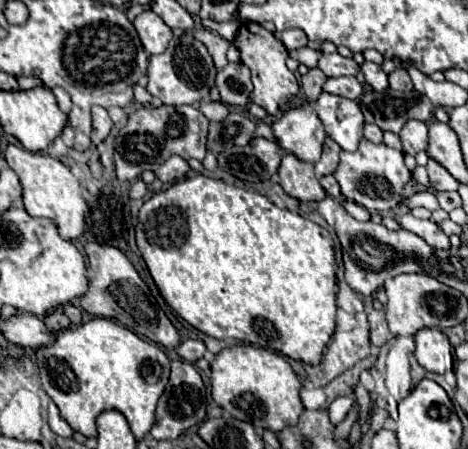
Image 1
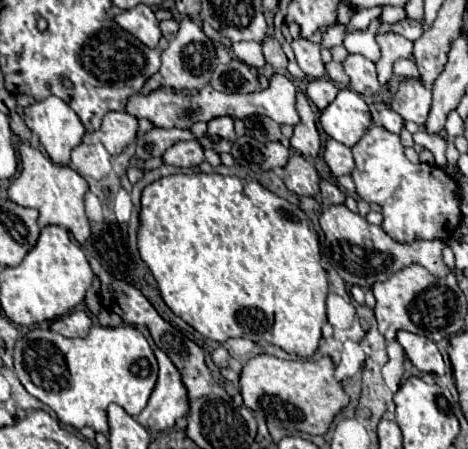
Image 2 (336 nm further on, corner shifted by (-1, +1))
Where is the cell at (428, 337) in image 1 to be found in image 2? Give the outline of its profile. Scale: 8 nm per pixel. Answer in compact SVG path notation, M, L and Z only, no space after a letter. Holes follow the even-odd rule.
M404 330L398 332L396 340L402 344L406 356L412 360L412 364L420 372L430 372L436 376L444 374L444 360L442 360L438 346L434 344L434 340L422 336L422 334L412 334L412 332L404 332Z

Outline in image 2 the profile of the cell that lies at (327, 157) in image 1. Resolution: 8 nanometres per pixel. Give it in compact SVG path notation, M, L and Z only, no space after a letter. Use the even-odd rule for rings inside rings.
M328 138L326 148L324 148L324 160L330 166L334 176L342 176L342 174L350 174L354 170L354 158L348 146Z

